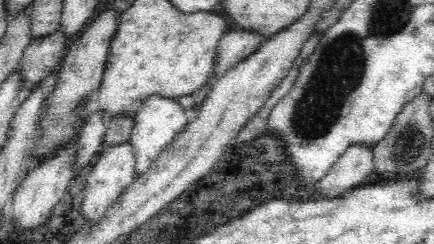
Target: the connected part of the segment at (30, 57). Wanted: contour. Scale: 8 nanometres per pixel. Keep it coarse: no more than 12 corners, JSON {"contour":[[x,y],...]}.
{"contour":[[57,28],[33,38],[17,67],[26,95],[63,59],[65,34]]}

